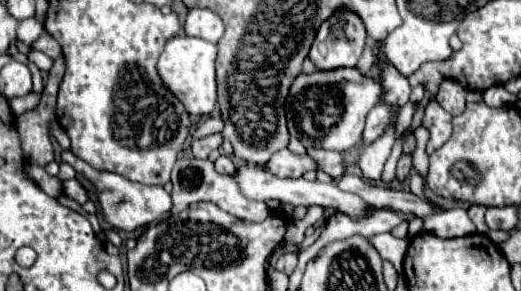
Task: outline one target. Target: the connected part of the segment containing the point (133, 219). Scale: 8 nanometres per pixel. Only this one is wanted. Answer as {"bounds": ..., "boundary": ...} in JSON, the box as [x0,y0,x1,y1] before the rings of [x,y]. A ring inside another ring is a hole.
{"bounds":[79,161,173,231],"boundary":[[[81,161],[79,165],[79,173],[83,173],[95,187],[97,191],[97,201],[99,201],[99,209],[103,213],[103,219],[119,231],[135,231],[137,227],[143,227],[151,221],[155,221],[159,215],[165,215],[171,211],[173,201],[171,195],[163,189],[163,187],[153,187],[153,185],[145,185],[145,183],[137,183],[131,181],[119,173],[111,173],[111,171],[99,171],[87,163]]]}

